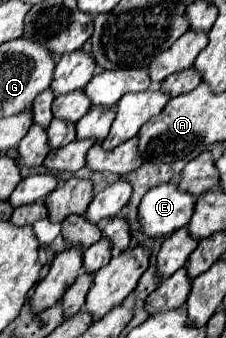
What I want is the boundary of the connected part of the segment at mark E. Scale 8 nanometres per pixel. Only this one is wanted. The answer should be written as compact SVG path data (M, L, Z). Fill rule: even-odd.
M165 183L153 187L143 197L137 213L143 235L151 239L169 237L189 223L189 217L193 215L193 205L195 197L181 193L177 185Z

